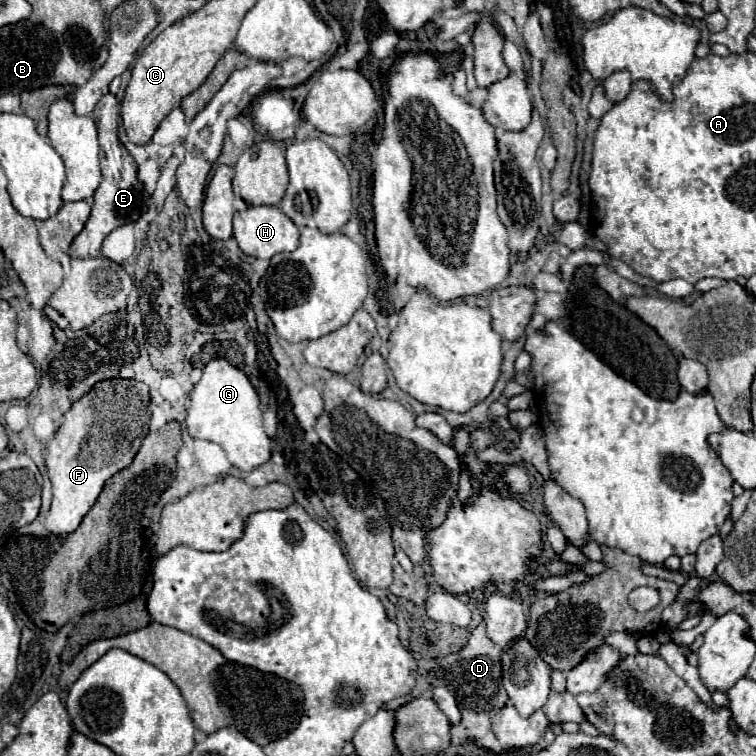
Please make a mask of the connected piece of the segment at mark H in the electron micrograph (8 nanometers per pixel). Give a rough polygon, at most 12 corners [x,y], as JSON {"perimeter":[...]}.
{"perimeter":[[279,206],[233,216],[233,236],[253,258],[299,246],[299,228]]}

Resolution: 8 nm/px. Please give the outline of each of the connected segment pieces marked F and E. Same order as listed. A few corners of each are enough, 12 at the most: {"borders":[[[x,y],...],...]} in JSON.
{"borders":[[[101,380],[47,446],[71,534],[149,434],[149,388]],[[119,100],[95,106],[103,182],[71,258],[97,258],[105,236],[135,222],[149,194],[117,136]]]}

